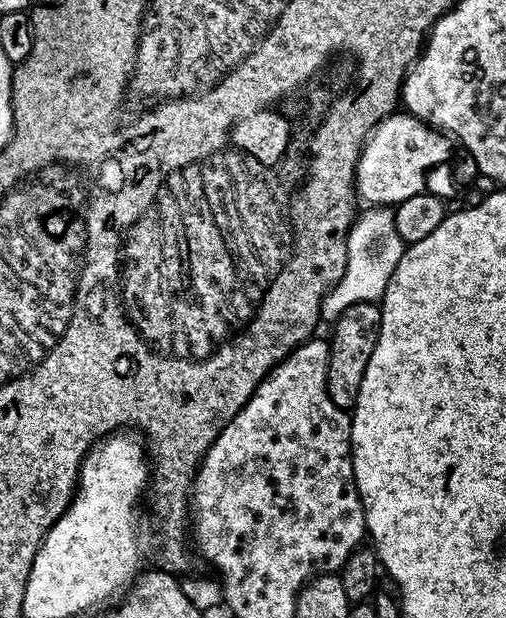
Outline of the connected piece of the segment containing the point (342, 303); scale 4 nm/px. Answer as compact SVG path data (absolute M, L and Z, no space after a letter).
M376 205L364 210L362 216L360 213L349 229L347 266L344 268L343 278L324 296L321 303L320 314L324 323L336 323L339 314L347 306L355 305L359 301L375 302L384 296L386 284L407 247L395 227L395 210L392 207Z

